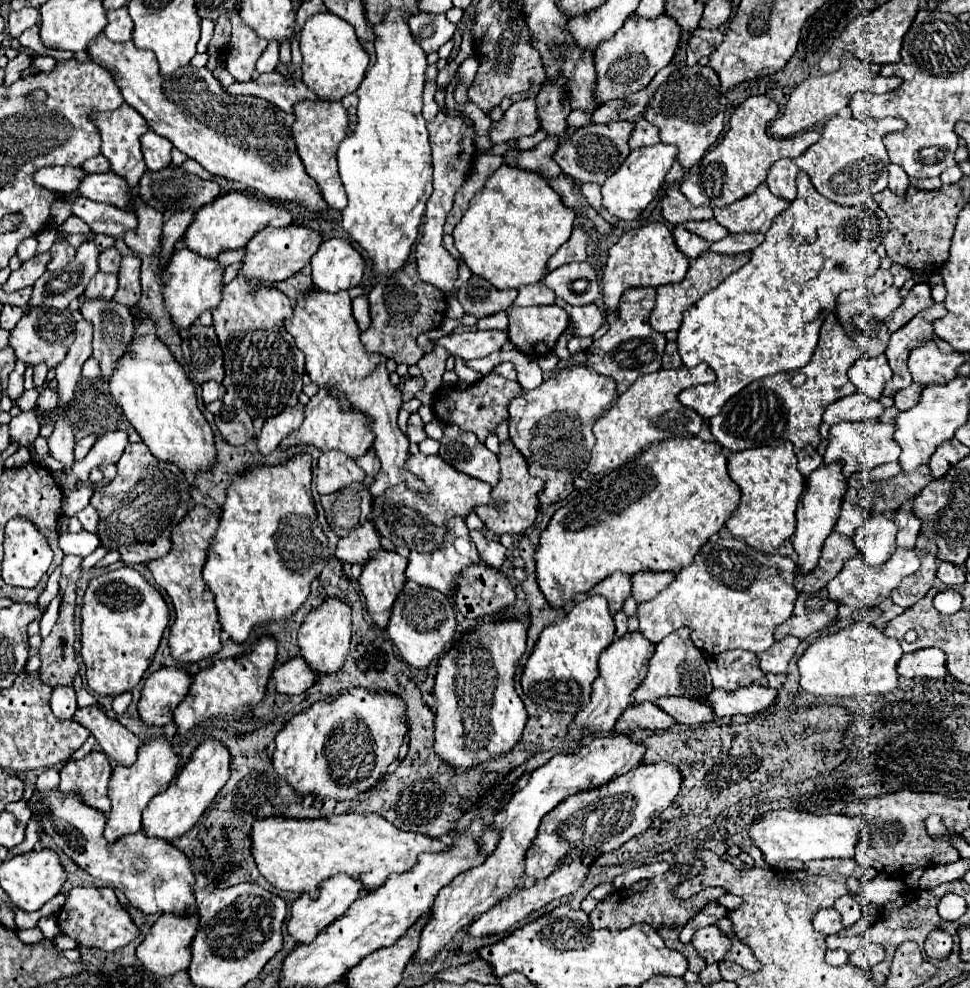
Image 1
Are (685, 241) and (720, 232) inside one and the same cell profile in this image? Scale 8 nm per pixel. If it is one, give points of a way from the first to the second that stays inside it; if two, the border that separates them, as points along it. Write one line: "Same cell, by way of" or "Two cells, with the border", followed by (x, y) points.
Two cells, with the border (683, 224), (688, 231), (699, 235), (709, 244)

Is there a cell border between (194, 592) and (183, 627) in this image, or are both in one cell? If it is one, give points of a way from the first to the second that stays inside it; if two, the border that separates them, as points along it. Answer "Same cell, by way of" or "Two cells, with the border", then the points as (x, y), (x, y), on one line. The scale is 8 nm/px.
Same cell, by way of (197, 614), (185, 618)

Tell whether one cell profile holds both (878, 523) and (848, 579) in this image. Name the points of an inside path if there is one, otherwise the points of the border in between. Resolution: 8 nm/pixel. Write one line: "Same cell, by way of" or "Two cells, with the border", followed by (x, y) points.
Two cells, with the border (859, 552), (866, 556), (870, 565), (878, 566), (890, 560), (897, 546)

